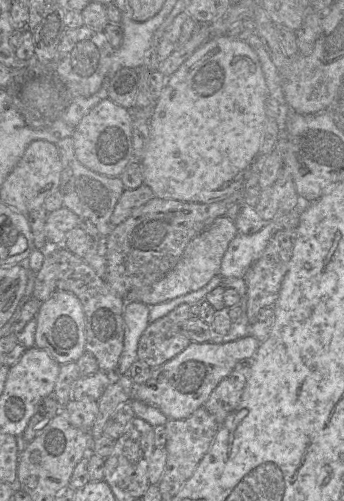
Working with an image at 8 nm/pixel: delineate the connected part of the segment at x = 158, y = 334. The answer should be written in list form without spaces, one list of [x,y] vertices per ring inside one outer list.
[[[183,303],[167,315],[150,322],[139,339],[138,359],[155,368],[186,349],[191,340],[180,334],[180,323],[190,320],[189,313],[190,305]]]

